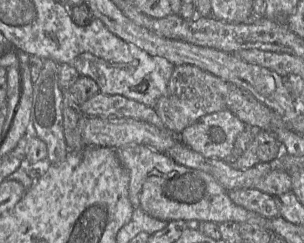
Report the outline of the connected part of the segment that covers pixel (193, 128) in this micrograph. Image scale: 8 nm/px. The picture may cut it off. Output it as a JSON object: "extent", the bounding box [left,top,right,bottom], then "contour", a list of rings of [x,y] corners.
{"extent":[178,109,247,160],"contour":[[[229,109],[204,115],[178,134],[179,141],[208,158],[225,160],[247,124]]]}

